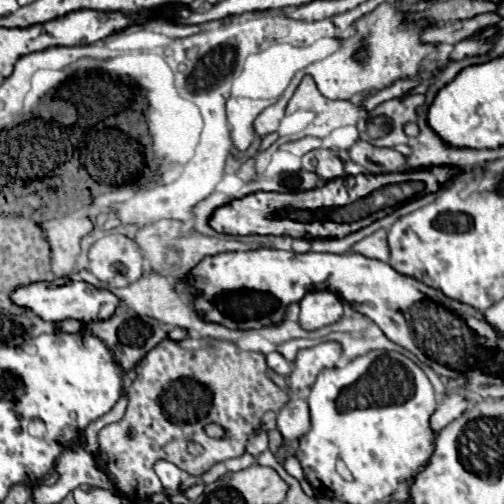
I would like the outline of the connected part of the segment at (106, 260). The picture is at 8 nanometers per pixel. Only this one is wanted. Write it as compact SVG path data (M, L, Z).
M106 234L88 252L90 272L110 288L136 282L144 272L144 258L134 240L122 234Z

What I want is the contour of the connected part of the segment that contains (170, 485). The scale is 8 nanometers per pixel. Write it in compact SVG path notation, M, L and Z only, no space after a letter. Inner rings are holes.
M160 460L160 462L156 462L154 470L156 470L156 474L158 474L158 478L160 478L160 482L164 484L166 490L176 492L176 490L180 488L184 472L182 472L178 466L174 466L172 462L164 462L164 460Z

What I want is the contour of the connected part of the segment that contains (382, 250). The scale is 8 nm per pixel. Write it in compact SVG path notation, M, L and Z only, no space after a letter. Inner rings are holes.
M378 230L370 236L366 236L364 240L356 242L350 252L358 252L366 258L376 258L376 260L382 260L382 262L388 262L390 258L390 250L388 250L388 240L386 240L388 232L386 230Z

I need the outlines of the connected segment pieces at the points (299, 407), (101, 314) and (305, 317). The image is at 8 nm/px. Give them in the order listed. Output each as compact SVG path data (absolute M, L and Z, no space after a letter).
M290 398L284 408L278 412L278 430L284 440L298 440L310 430L308 404L298 398Z
M58 278L56 284L48 282L34 282L28 286L20 286L12 294L12 302L20 308L26 308L46 322L60 322L66 318L74 318L80 322L92 322L92 320L106 320L112 316L112 312L118 306L118 298L106 290L98 290L86 282L74 282L68 278Z
M330 290L308 292L300 302L300 326L304 330L316 330L334 324L342 316L342 302Z

